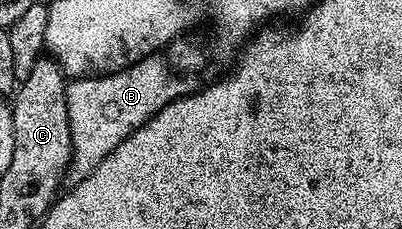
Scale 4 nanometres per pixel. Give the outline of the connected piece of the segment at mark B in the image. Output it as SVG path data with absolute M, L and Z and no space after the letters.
M151 55L132 63L127 69L121 69L115 73L107 73L100 77L79 77L71 80L66 87L68 103L68 127L72 135L72 155L70 156L70 167L68 177L71 182L83 181L87 175L98 166L104 158L112 155L132 131L136 131L148 119L152 119L168 103L176 99L186 97L190 93L195 93L204 84L201 76L181 77L178 73L170 72L165 56Z

